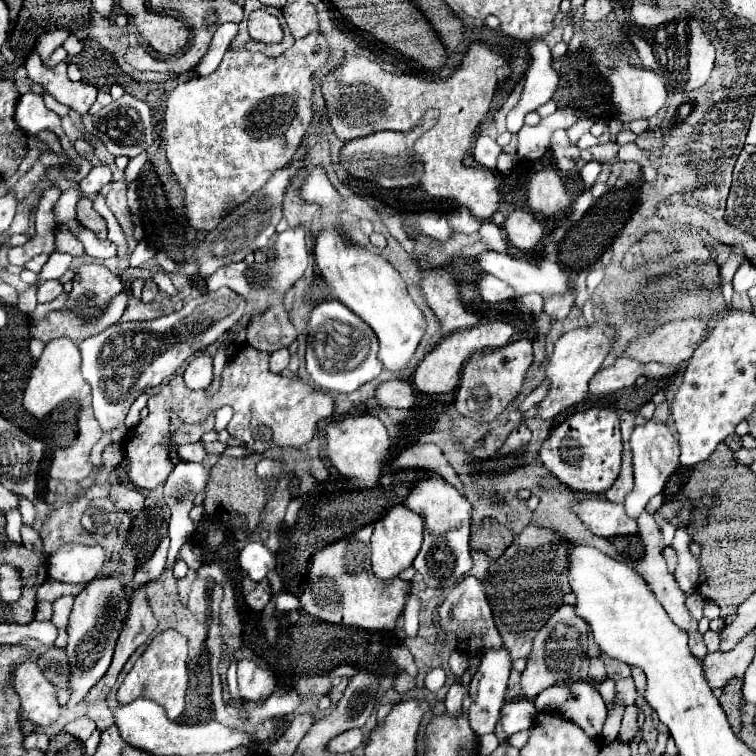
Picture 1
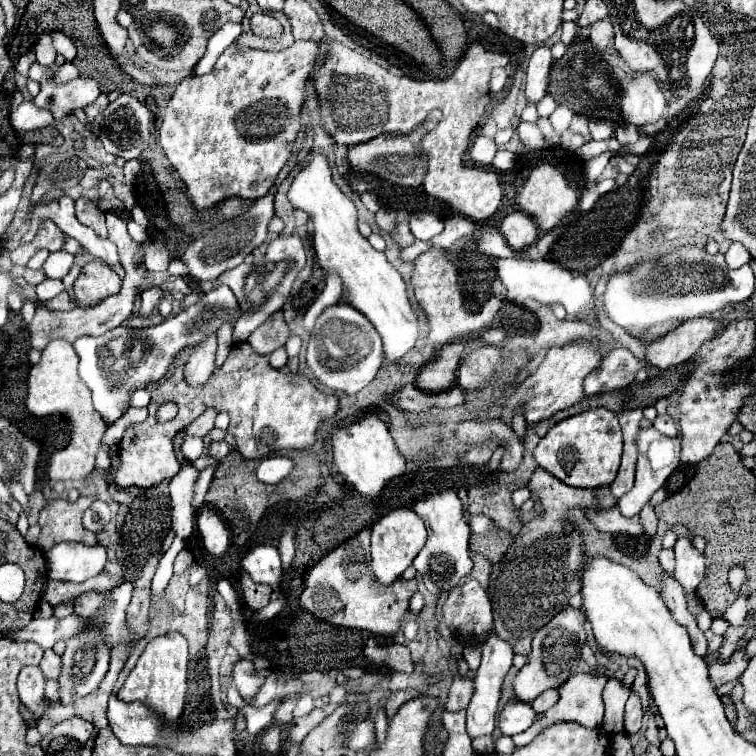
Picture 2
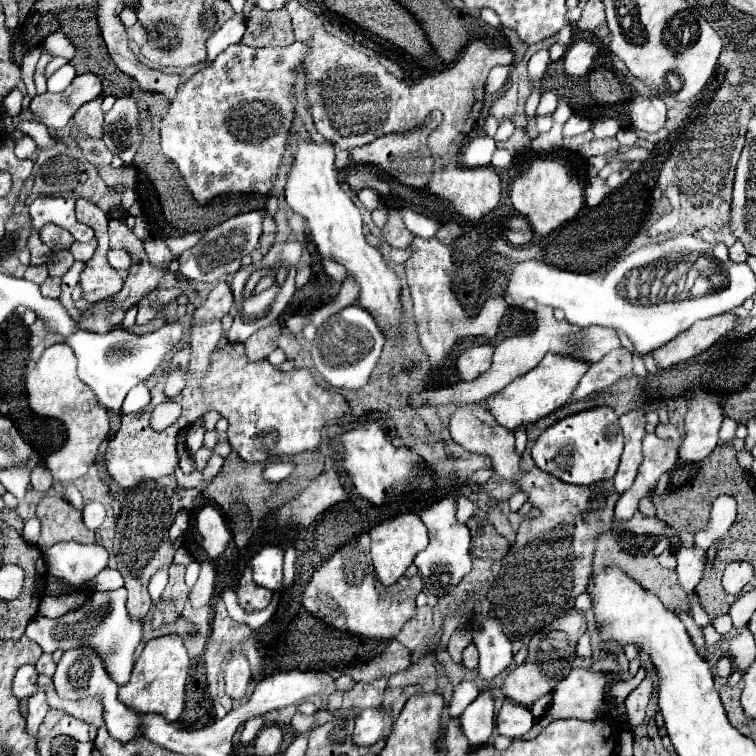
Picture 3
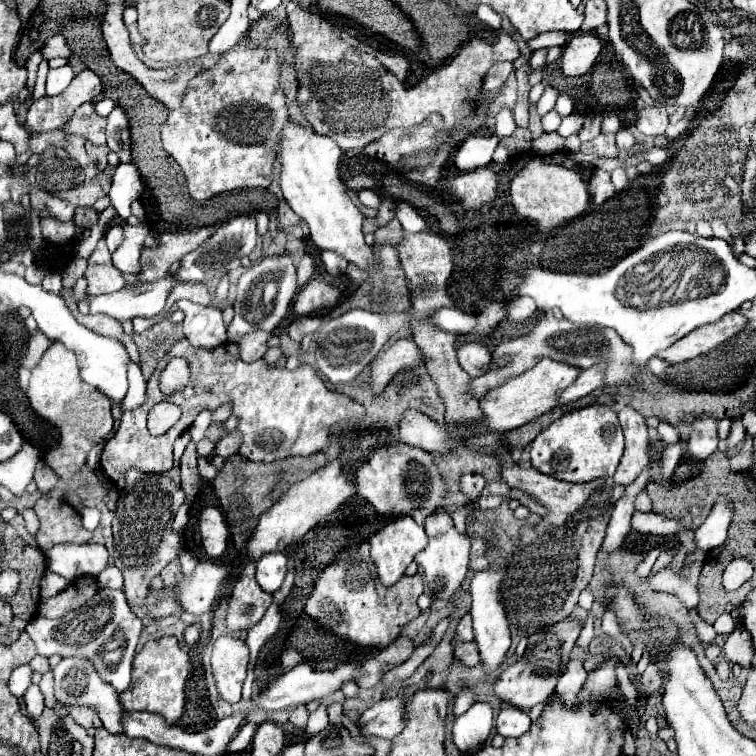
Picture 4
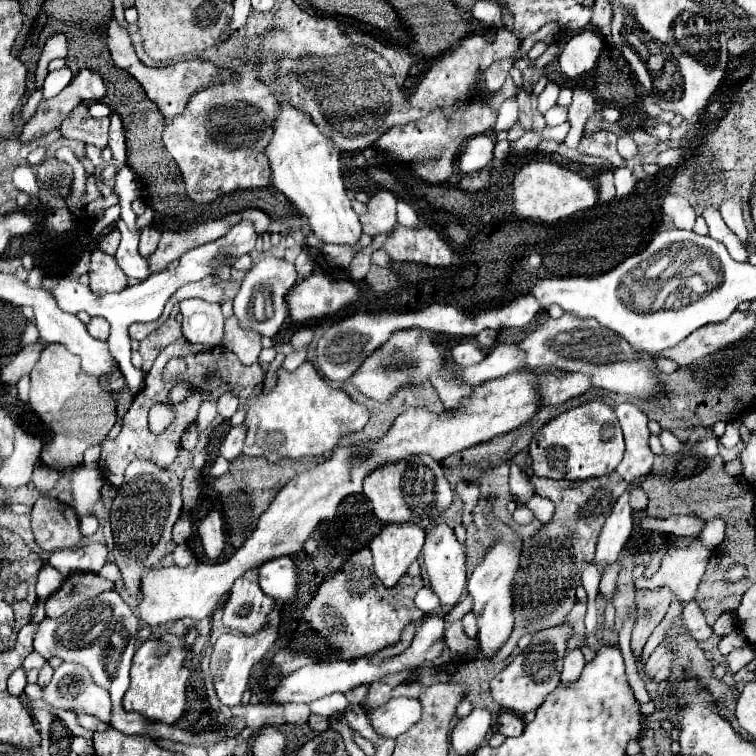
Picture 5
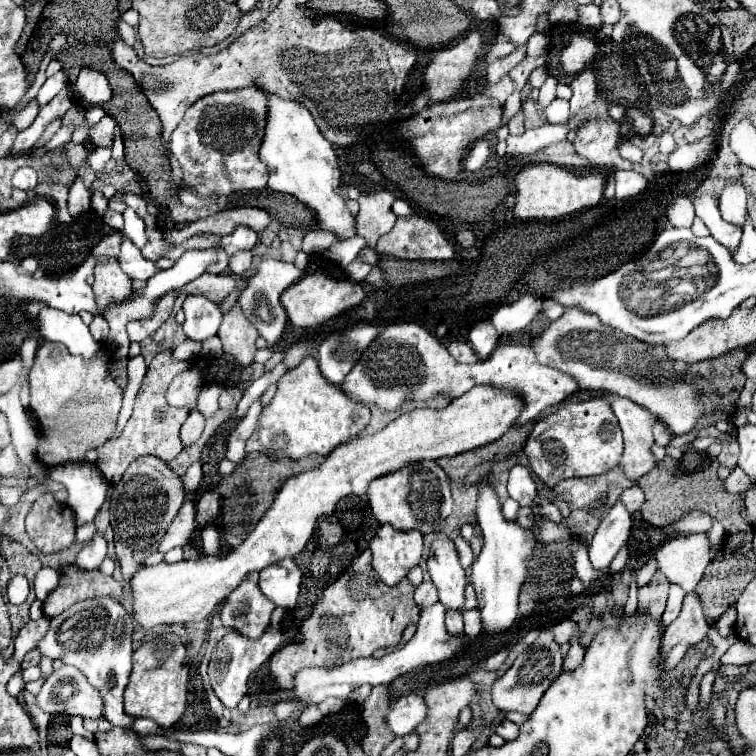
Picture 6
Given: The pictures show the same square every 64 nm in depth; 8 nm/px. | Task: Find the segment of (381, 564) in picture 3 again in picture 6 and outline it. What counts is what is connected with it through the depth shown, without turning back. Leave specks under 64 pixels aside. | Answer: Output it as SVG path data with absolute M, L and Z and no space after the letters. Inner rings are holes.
M382 524L376 536L370 540L370 550L374 556L372 568L376 570L376 574L386 586L394 586L400 580L404 580L414 566L418 566L422 556L422 536L420 532L400 532L400 530L394 530L390 524Z

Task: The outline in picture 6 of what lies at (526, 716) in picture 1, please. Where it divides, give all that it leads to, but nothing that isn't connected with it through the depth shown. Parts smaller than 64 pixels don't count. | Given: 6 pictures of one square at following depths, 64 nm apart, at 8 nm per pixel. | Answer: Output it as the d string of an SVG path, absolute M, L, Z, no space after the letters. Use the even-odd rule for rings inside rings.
M502 720L502 722L496 726L496 734L502 736L506 742L516 740L516 738L518 738L518 726L512 724L512 722L508 722L508 720Z

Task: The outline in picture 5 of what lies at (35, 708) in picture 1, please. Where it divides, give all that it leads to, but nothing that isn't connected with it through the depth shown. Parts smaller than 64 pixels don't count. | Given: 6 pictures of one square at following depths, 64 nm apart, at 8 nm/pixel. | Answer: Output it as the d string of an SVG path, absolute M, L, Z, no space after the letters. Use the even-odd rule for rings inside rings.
M18 668L18 670L8 678L8 692L10 692L12 696L20 696L22 690L24 690L24 686L26 686L26 672L24 672L24 668Z

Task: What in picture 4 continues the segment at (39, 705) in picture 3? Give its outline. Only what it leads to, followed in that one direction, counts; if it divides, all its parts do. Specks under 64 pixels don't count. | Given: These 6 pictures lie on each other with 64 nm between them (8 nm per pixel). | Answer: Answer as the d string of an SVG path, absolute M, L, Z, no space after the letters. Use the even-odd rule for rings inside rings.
M32 684L28 688L28 692L24 694L24 702L26 702L28 718L36 720L42 714L42 710L44 710L44 696L42 696L42 692L40 692L40 688L36 684Z

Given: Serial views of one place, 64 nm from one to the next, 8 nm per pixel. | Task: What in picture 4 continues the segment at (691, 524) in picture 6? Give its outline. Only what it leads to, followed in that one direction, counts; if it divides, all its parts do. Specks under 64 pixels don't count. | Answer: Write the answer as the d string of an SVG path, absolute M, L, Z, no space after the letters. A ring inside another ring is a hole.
M634 512L632 528L640 534L662 534L662 536L674 536L678 532L688 530L680 520L672 520L654 512Z

